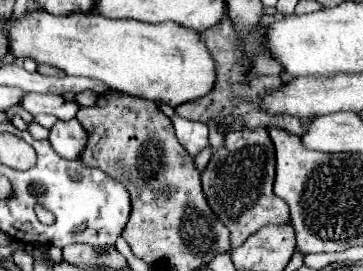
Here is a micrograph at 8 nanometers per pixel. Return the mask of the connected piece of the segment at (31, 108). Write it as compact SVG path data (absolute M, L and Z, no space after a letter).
M34 92L24 94L24 100L20 102L20 106L32 116L54 114L60 120L72 120L80 108L76 102L68 102L58 94L34 94Z

